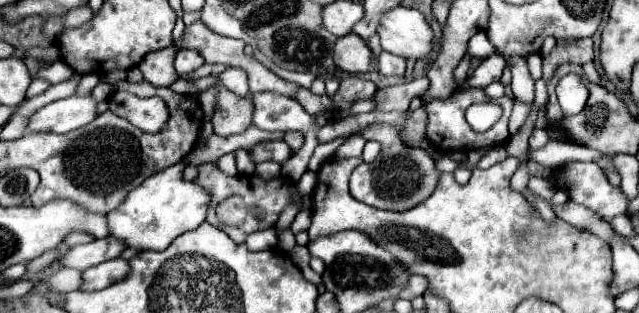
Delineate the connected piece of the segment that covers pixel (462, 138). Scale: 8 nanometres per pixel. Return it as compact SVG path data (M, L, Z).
M470 89L470 91L462 91L462 93L454 93L448 99L434 99L430 103L426 103L426 113L428 113L428 125L426 125L426 138L428 141L434 141L434 145L438 149L444 151L454 151L454 149L482 149L482 147L490 147L490 145L502 145L508 139L508 119L514 107L514 99L504 95L498 99L498 105L502 105L504 113L500 117L500 121L484 131L484 133L476 133L470 129L470 125L464 119L464 111L472 105L472 103L482 103L488 101L488 95L484 93L484 89Z

